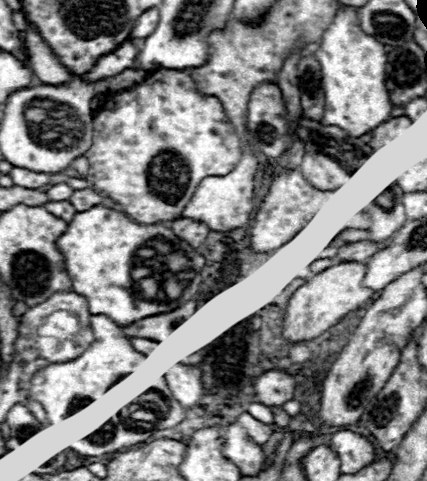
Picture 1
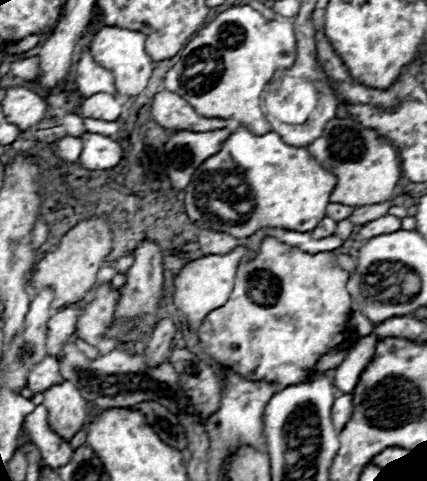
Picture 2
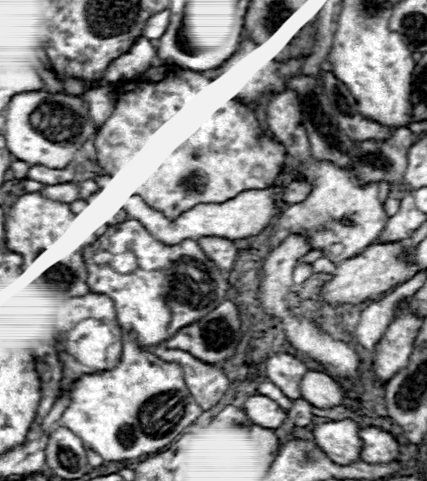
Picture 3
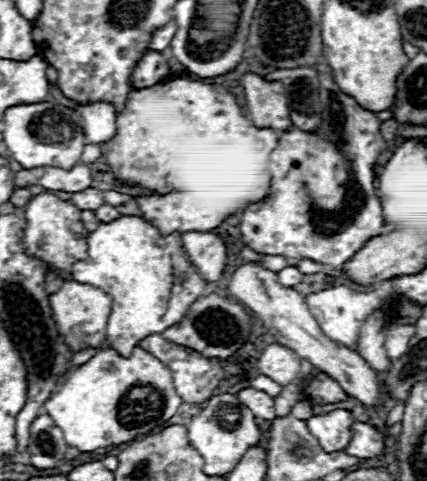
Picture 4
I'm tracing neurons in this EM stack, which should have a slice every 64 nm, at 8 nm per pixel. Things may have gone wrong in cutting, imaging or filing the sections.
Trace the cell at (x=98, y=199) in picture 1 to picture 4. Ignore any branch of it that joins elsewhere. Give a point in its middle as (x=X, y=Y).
(x=107, y=214)

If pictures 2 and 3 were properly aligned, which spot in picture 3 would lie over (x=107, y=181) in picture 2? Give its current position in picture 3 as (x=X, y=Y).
(x=291, y=342)

